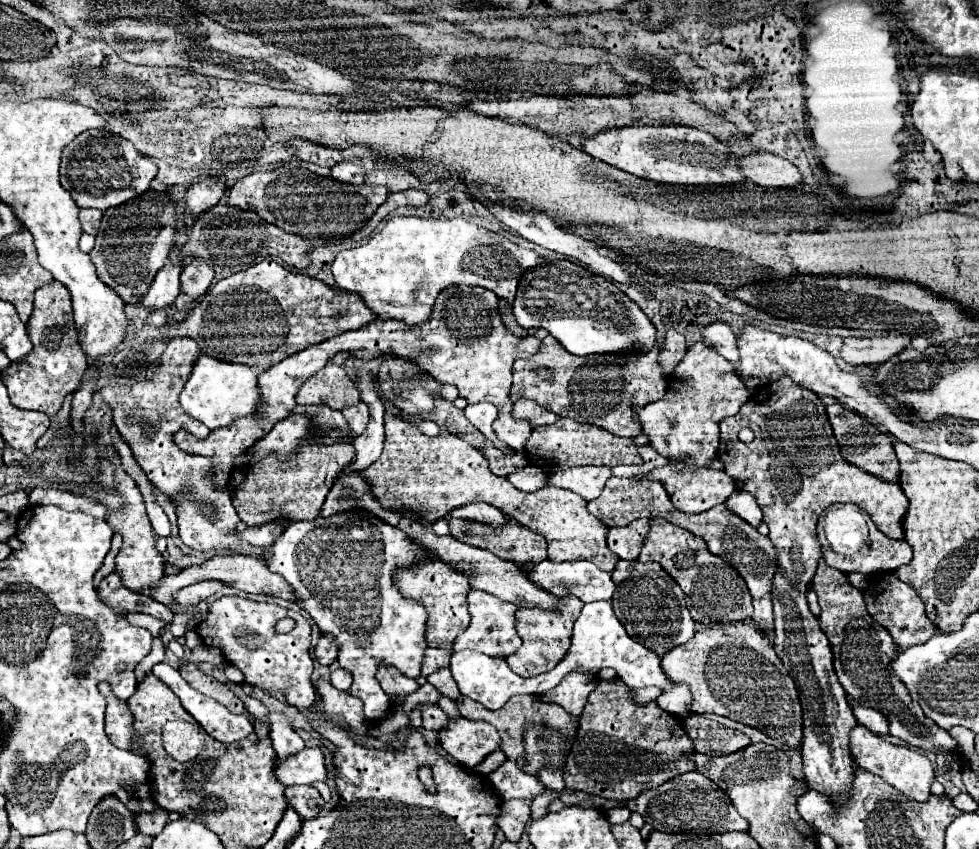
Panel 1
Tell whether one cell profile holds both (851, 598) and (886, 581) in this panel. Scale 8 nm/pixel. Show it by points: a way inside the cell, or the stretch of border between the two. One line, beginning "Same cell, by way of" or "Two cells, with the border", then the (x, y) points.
Two cells, with the border (862, 591), (869, 614), (875, 622), (881, 624), (889, 632), (893, 642), (897, 645), (898, 651)

